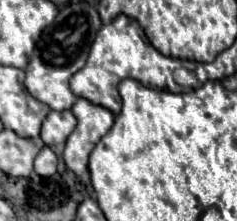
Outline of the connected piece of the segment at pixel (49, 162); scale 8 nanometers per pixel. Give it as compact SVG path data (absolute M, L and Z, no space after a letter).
M43 147L41 153L35 157L35 173L41 177L51 177L57 171L57 155L49 149Z

